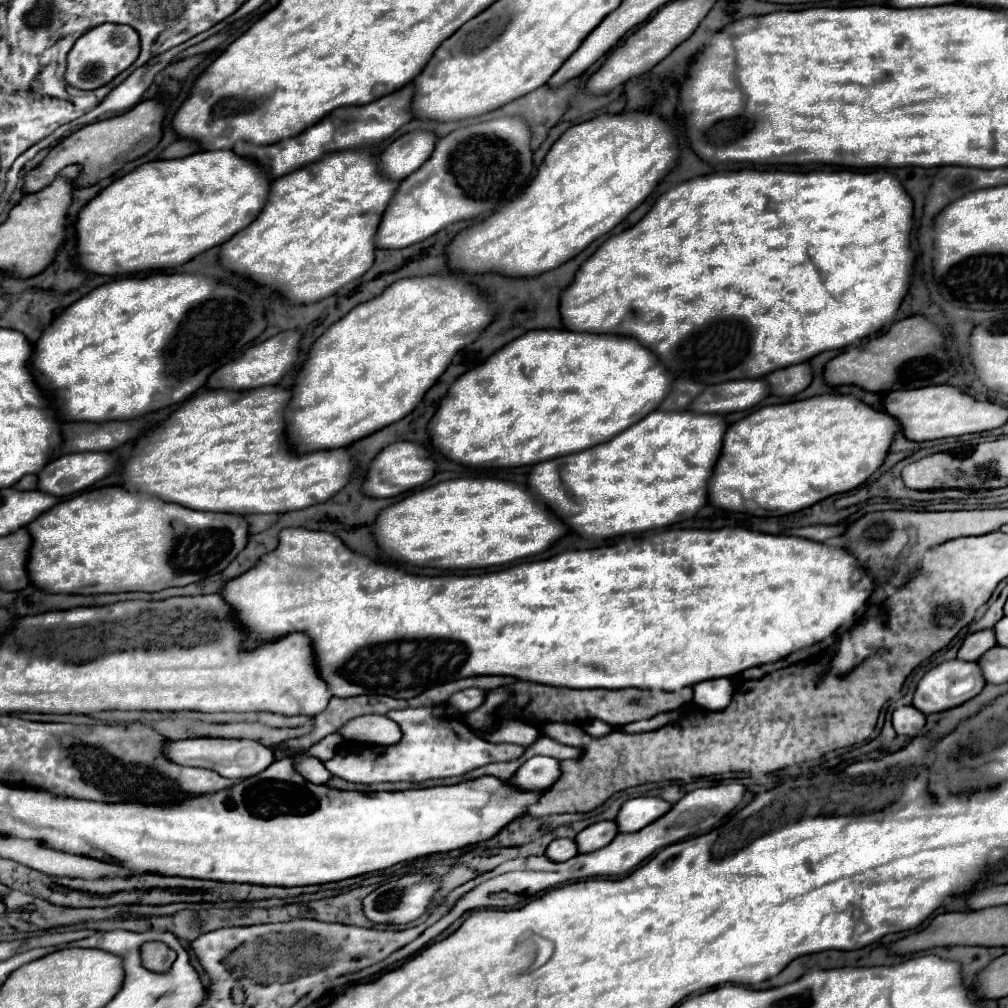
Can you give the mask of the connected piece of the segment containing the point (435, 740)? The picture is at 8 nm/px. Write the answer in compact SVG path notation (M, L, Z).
M430 708L392 710L386 716L396 724L400 724L402 740L392 746L368 746L356 742L340 744L336 756L326 762L326 768L332 776L340 776L348 782L362 782L362 784L398 782L398 780L424 782L430 778L462 776L490 762L516 760L524 752L524 746L516 744L488 744L456 718L434 718Z

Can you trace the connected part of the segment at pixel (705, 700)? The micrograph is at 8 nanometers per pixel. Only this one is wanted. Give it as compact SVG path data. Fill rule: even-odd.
M714 678L694 686L694 702L706 710L724 710L732 700L732 684L728 678Z

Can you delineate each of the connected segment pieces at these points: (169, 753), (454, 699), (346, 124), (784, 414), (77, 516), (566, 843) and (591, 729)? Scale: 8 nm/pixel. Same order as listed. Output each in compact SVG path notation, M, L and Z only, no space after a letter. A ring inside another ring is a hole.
M184 738L170 740L162 746L162 754L182 766L200 766L208 770L216 770L224 778L240 780L248 776L256 776L274 762L274 750L262 746L256 740L230 740L230 738Z
M460 690L460 692L452 694L448 702L452 708L456 708L460 712L472 712L484 702L484 698L482 698L482 690Z
M408 84L398 94L390 94L384 98L378 98L364 106L342 106L324 116L318 124L308 126L298 136L292 136L288 140L280 140L276 144L254 144L254 142L238 142L234 146L236 154L252 156L268 166L270 178L280 178L300 166L306 166L310 162L316 162L324 158L328 152L338 150L350 150L360 146L370 146L376 142L382 142L396 134L404 124L408 124L412 116L412 96L414 96L414 84Z
M822 394L806 400L764 406L734 422L724 434L722 454L716 462L714 476L710 480L712 484L708 484L710 502L724 510L728 508L732 512L752 516L784 516L808 508L828 496L844 494L830 490L856 490L884 464L898 430L900 424L896 424L888 412L874 410L856 396Z
M104 486L62 500L50 512L28 524L32 536L28 572L32 584L52 594L106 594L106 592L158 592L170 586L186 586L204 576L222 572L246 546L248 528L244 516L224 512L198 512L180 504L140 494L126 486Z
M556 838L550 842L550 846L546 850L546 856L554 862L566 862L576 854L578 854L578 846L570 838Z
M594 720L594 722L584 724L584 730L586 730L588 734L592 734L592 736L604 736L604 734L608 734L608 732L612 730L612 726L610 726L610 724L606 724L606 722Z

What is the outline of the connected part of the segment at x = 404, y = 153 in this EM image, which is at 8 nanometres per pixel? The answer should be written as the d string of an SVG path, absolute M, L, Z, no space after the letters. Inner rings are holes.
M412 130L396 138L380 158L382 174L390 180L404 180L410 176L428 156L436 144L436 136L426 130Z

